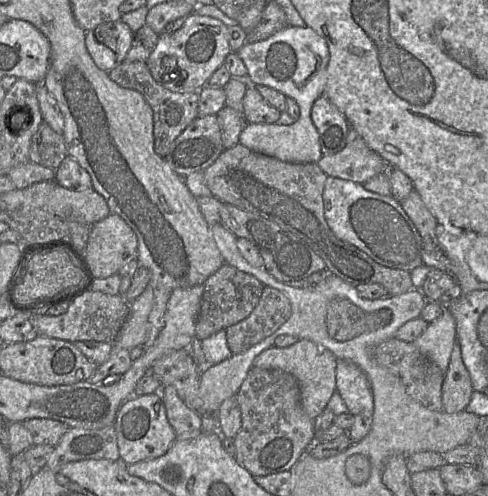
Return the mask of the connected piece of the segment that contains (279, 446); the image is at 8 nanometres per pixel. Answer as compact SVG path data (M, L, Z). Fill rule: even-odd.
M253 366L236 394L236 400L242 423L233 439L235 459L253 477L290 470L311 443L316 443L314 420L302 409L300 387L292 374Z

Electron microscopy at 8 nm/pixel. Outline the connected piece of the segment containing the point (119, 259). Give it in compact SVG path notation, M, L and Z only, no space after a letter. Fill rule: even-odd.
M110 213L90 226L84 254L94 277L106 278L137 258L137 248L131 227L119 215Z

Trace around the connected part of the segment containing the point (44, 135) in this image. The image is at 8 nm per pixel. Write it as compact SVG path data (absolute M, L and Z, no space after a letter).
M43 121L31 140L30 161L57 169L67 155L64 135L54 131Z

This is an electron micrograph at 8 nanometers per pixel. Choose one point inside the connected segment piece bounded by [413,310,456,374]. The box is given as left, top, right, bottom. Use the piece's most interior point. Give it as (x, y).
(436, 343)

